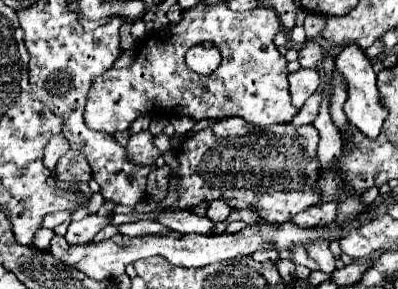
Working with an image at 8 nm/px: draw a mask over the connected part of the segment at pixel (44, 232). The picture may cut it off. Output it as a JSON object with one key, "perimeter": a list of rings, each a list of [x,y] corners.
{"perimeter":[[[41,228],[34,236],[34,245],[41,250],[48,249],[54,235],[53,230]]]}

